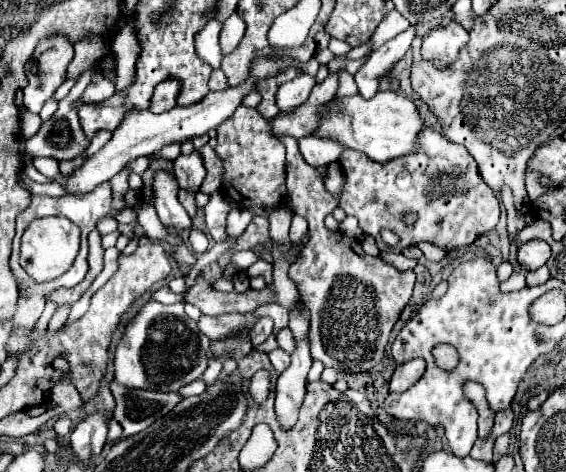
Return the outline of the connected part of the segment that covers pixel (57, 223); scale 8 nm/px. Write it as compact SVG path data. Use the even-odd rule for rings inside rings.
M49 216L33 220L21 238L21 268L35 280L47 282L65 274L79 250L79 230L63 216Z

